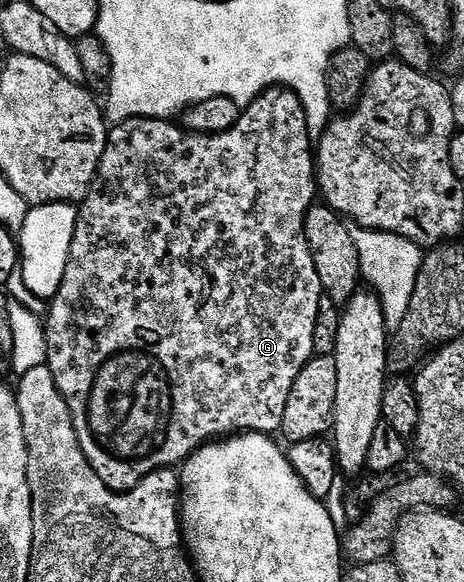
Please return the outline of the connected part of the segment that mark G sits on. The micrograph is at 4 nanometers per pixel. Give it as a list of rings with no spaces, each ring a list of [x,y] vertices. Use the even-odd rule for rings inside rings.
[[[272,86],[258,97],[257,103],[243,109],[234,127],[228,128],[219,134],[190,133],[181,125],[161,118],[130,118],[127,122],[117,123],[106,135],[106,147],[102,153],[102,159],[98,165],[98,171],[94,182],[87,190],[85,198],[81,199],[78,206],[78,219],[76,220],[76,232],[72,236],[72,248],[68,252],[68,268],[64,268],[64,280],[60,280],[60,288],[54,297],[49,299],[50,315],[45,315],[46,327],[46,364],[52,372],[56,382],[56,388],[64,396],[68,408],[72,412],[72,420],[76,436],[80,442],[80,448],[88,460],[88,464],[100,476],[100,480],[115,492],[125,492],[138,485],[153,471],[174,468],[185,462],[198,450],[198,447],[223,436],[233,436],[239,432],[251,434],[277,435],[282,428],[284,420],[284,408],[288,404],[288,392],[292,392],[292,384],[296,384],[296,376],[300,376],[302,369],[315,357],[313,350],[313,329],[316,328],[318,309],[323,296],[320,276],[316,276],[316,264],[310,255],[310,249],[306,243],[304,232],[304,220],[310,207],[316,202],[316,154],[312,149],[312,135],[308,128],[306,113],[302,107],[302,101],[296,96],[296,92],[287,90],[285,86]],[[134,222],[142,230],[134,230]]]

